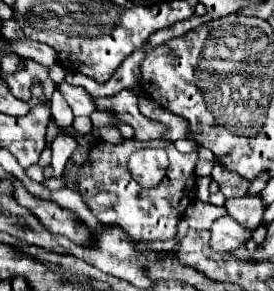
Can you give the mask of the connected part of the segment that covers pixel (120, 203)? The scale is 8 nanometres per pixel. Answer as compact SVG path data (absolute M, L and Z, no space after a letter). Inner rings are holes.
M124 140L122 144L108 144L108 142L98 142L90 150L90 166L84 166L78 174L80 182L80 194L88 208L94 212L94 216L102 224L118 224L124 228L124 232L138 242L152 242L152 240L170 240L176 236L176 226L190 204L188 196L188 182L196 182L194 176L194 166L196 166L196 152L192 154L180 154L172 142L166 140L152 140L148 142L138 142L138 140ZM140 148L162 148L168 152L170 158L170 170L162 178L162 182L154 188L144 188L140 186L130 170L128 170L128 158L132 152Z

